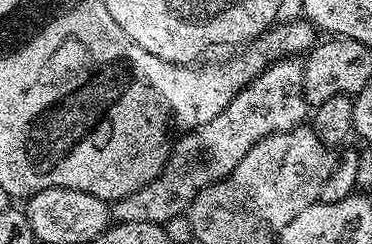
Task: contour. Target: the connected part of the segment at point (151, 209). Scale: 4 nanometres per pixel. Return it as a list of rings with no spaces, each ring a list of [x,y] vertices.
[[[297,56],[272,62],[258,78],[248,82],[233,97],[231,104],[227,104],[227,108],[223,108],[215,120],[207,120],[207,124],[182,133],[178,137],[181,139],[172,143],[169,159],[165,161],[161,174],[143,188],[112,203],[112,221],[159,225],[172,217],[184,215],[195,196],[199,196],[203,188],[227,177],[239,160],[243,160],[243,156],[247,156],[247,152],[259,144],[259,140],[302,125],[311,110],[303,92],[304,71],[302,59]]]

